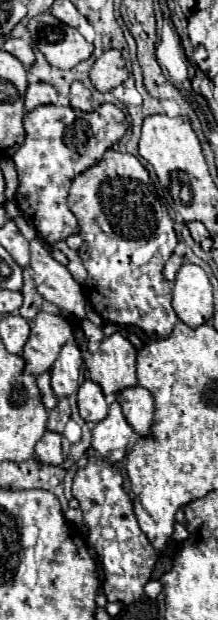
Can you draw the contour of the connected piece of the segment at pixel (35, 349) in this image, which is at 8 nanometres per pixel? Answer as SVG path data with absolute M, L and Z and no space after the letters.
M39 312L31 322L31 336L21 354L27 362L25 372L37 376L49 370L57 360L61 346L69 340L73 340L73 332L65 316Z

